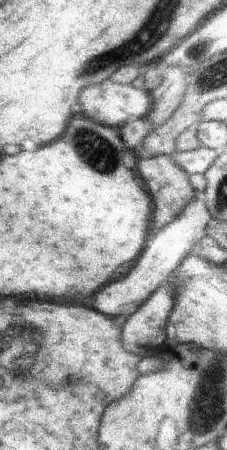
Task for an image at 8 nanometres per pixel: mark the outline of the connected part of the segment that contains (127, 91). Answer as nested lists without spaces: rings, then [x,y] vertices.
[[[113,83],[109,91],[85,87],[79,93],[79,105],[85,115],[111,127],[121,127],[125,119],[143,119],[151,109],[151,97],[145,89]]]

